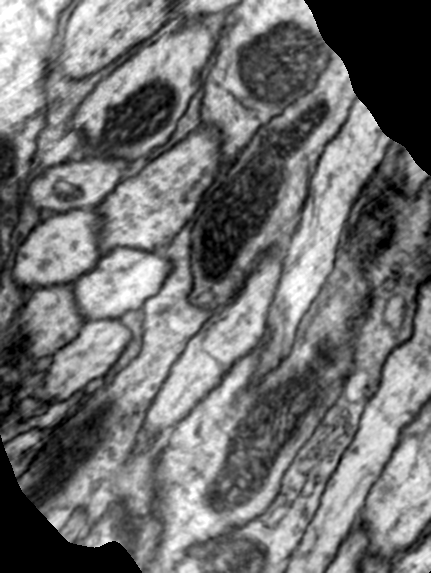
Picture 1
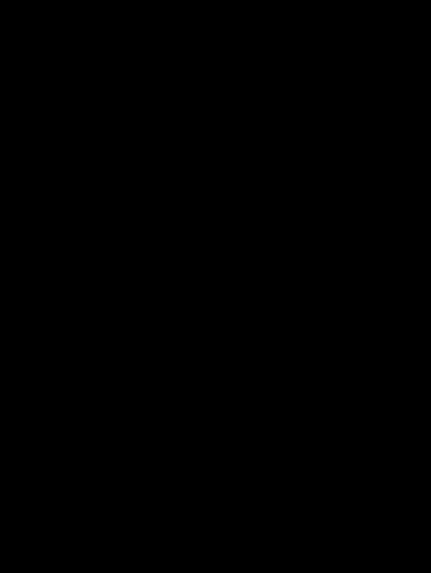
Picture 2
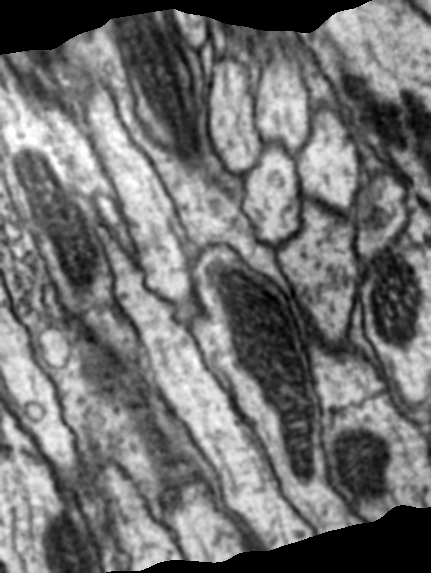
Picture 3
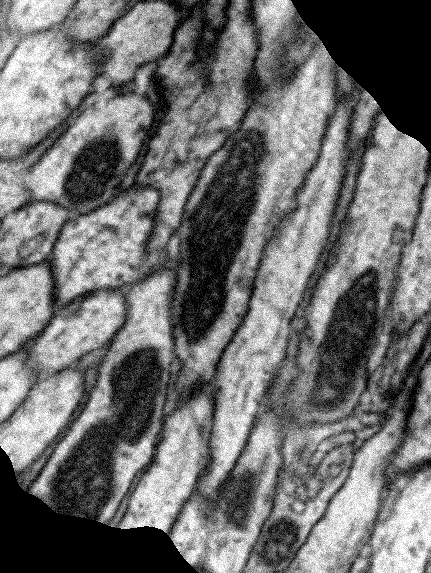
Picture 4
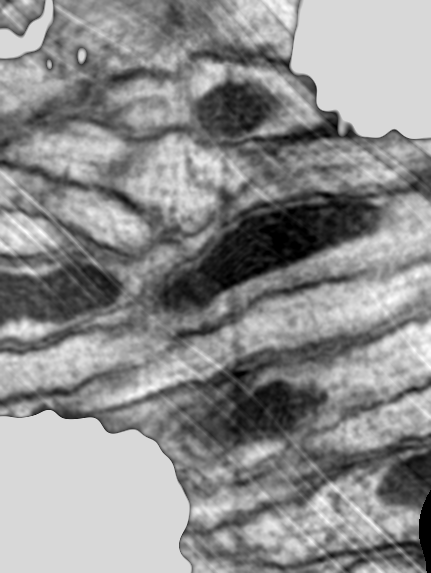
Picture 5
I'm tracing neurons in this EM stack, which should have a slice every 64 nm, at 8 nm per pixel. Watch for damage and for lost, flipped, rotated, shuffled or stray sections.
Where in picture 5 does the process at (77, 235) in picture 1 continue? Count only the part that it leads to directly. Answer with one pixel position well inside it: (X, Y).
(77, 152)

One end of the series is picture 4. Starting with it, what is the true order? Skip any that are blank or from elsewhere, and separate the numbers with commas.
4, 5, 3, 1

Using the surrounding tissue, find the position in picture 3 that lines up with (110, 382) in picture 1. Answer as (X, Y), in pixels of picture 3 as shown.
(195, 141)

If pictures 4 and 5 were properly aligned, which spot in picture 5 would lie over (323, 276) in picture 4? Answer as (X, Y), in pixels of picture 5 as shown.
(291, 355)

